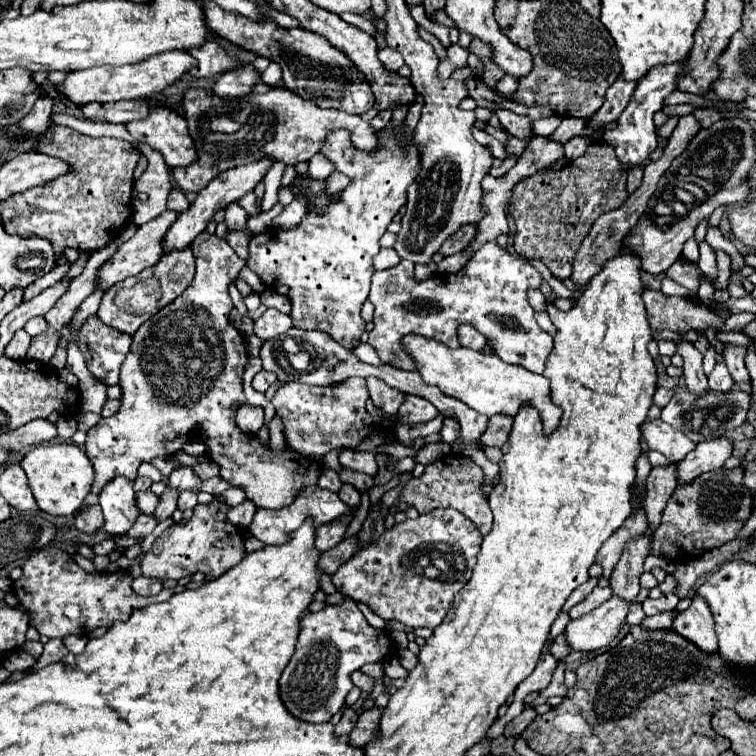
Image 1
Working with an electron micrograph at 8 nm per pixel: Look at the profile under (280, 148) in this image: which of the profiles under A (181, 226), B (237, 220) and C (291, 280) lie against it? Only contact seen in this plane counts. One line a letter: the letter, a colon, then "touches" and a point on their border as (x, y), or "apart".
A: touches (235, 168)
B: apart
C: touches (351, 140)

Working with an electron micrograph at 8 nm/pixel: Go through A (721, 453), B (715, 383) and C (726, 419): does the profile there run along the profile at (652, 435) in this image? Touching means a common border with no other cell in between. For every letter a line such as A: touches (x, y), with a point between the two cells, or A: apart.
A: touches (687, 454)
B: apart
C: touches (679, 430)

